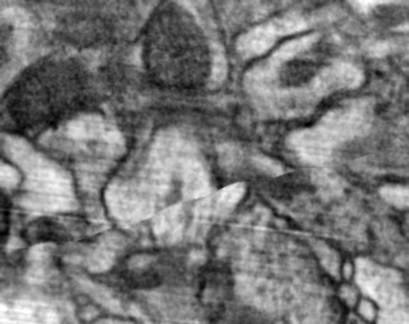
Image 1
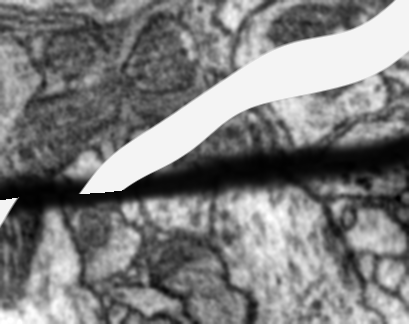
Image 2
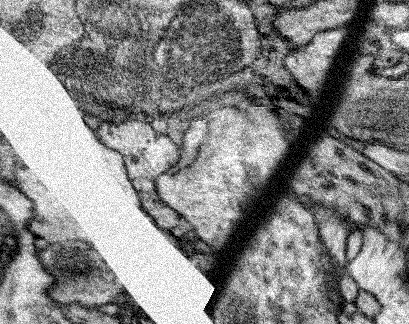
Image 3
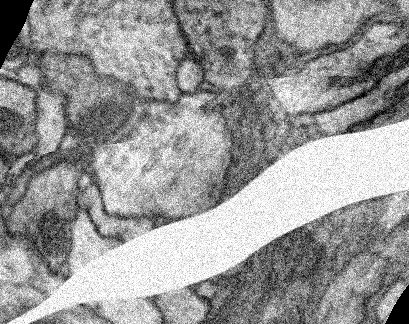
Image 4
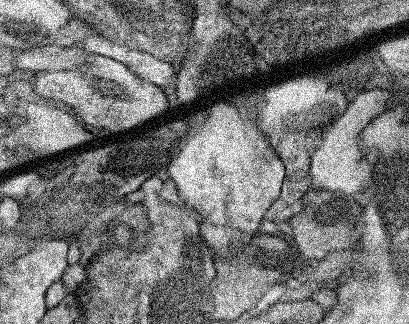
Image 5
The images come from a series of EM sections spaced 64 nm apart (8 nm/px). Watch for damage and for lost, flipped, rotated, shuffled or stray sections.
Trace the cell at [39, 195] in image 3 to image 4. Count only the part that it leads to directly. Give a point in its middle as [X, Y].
[129, 307]

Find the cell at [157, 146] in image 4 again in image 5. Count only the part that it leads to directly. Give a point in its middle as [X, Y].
[228, 177]

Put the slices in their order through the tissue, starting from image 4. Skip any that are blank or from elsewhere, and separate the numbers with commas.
4, 2, 3, 1, 5

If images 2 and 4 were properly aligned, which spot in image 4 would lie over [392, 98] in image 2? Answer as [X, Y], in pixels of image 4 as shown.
[385, 21]

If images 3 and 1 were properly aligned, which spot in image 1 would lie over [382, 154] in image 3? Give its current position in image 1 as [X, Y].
[391, 190]

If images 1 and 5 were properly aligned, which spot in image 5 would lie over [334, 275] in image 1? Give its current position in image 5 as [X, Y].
[86, 256]

